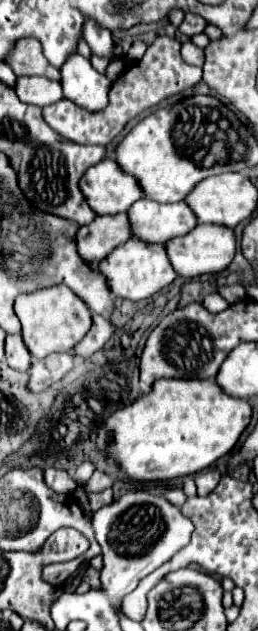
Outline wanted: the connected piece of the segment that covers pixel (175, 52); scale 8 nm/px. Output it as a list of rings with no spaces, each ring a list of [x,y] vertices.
[[[158,36],[146,50],[144,58],[140,62],[132,62],[128,72],[118,76],[110,88],[110,104],[104,108],[104,112],[84,112],[84,108],[76,108],[66,98],[42,108],[44,120],[60,132],[66,140],[72,140],[76,144],[110,144],[124,126],[136,118],[140,112],[144,112],[150,106],[156,106],[160,100],[174,96],[186,88],[196,86],[202,80],[202,68],[190,66],[180,56],[180,42],[176,38]]]

